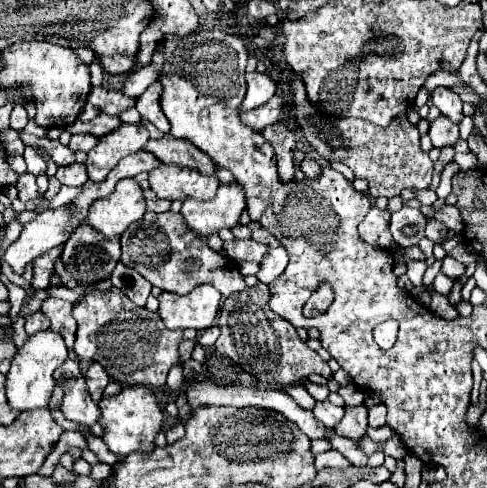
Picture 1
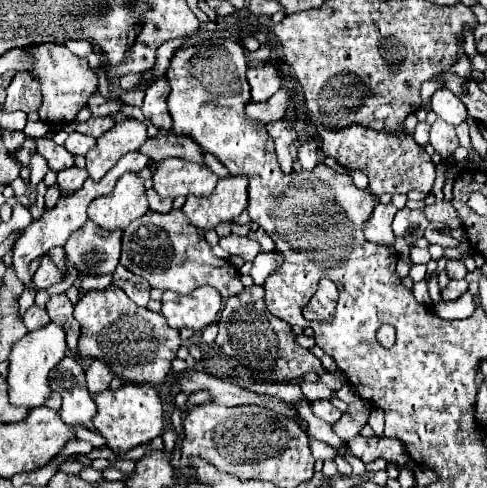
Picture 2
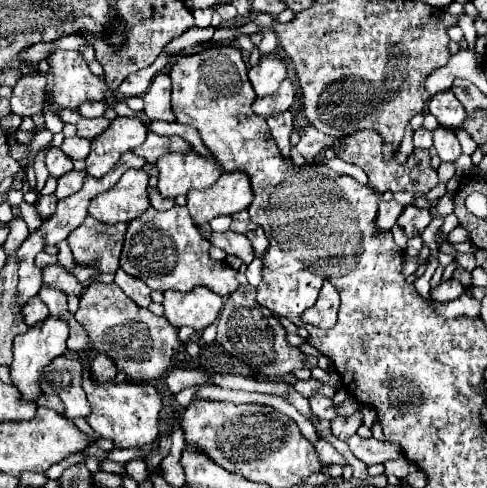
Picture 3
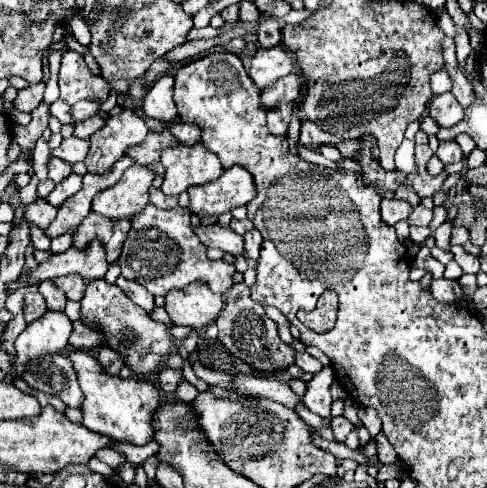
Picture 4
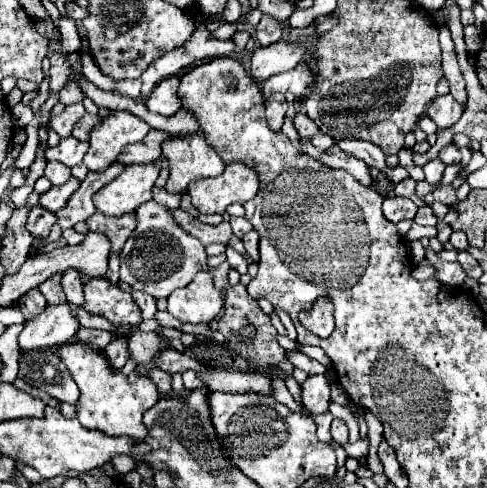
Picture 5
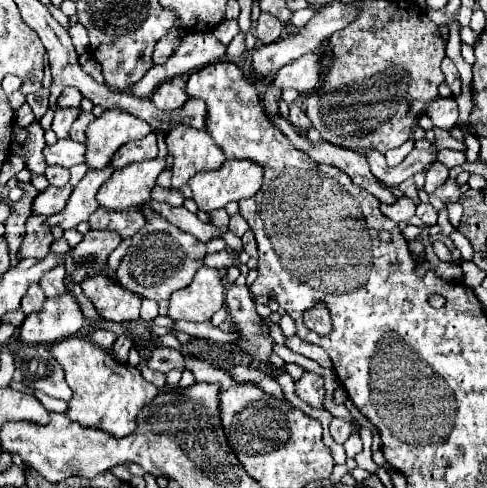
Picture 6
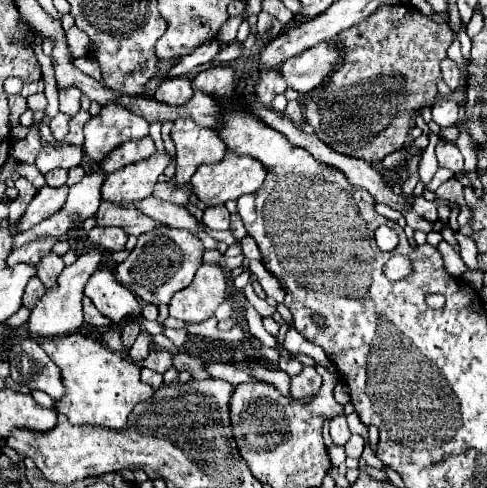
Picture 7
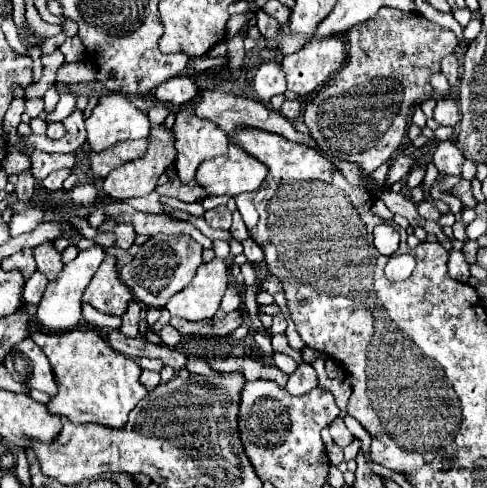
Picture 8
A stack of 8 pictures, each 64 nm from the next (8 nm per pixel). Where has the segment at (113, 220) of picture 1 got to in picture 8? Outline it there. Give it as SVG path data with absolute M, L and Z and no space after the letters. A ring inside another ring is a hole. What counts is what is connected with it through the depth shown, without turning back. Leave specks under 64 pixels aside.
M164 122L158 126L152 126L150 136L148 136L148 152L144 152L144 156L140 156L140 160L130 160L128 164L122 164L120 168L112 170L106 178L104 178L104 192L114 198L114 200L130 200L130 198L140 198L140 196L148 196L156 184L158 178L166 172L166 168L174 162L176 158L176 148L174 148L174 130L168 128Z

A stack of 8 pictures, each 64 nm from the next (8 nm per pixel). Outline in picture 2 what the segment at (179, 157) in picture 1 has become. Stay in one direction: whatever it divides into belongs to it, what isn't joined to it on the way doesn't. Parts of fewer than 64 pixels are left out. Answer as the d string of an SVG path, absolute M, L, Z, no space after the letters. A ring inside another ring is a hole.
M156 134L150 136L142 146L140 152L146 154L152 162L160 162L164 158L184 158L190 162L202 162L202 154L200 154L200 146L184 136L184 134Z

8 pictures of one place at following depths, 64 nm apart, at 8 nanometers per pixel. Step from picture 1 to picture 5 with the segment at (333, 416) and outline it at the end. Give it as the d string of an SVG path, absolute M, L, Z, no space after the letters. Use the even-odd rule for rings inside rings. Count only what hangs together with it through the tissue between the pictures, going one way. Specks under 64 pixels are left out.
M324 374L308 376L302 384L302 402L314 414L324 414L330 404L330 386Z

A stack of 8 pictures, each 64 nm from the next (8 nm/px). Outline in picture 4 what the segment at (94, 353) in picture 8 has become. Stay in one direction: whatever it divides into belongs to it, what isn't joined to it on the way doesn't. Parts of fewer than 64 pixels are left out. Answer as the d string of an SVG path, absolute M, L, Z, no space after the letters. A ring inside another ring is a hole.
M70 350L68 358L74 364L78 384L84 392L84 402L82 402L82 424L92 430L100 432L112 440L120 442L132 442L132 444L146 444L152 440L152 426L150 418L160 406L160 394L158 388L144 378L120 378L104 372L100 362L92 352L86 350Z

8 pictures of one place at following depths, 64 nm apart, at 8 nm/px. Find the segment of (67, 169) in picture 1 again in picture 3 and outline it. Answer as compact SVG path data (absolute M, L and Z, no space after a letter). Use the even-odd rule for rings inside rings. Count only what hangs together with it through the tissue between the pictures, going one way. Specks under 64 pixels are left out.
M76 170L64 174L64 176L58 180L58 188L56 188L56 192L54 192L54 194L58 196L58 200L76 194L76 192L82 188L84 176L86 176L86 172L76 172Z

